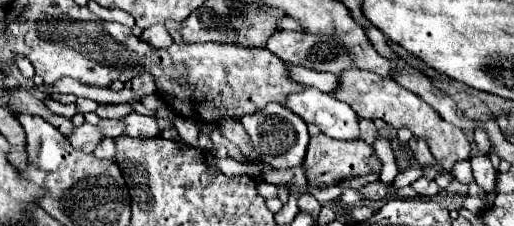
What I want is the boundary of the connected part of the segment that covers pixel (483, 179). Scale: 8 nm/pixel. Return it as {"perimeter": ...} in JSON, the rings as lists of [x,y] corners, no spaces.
{"perimeter":[[[473,156],[471,158],[471,166],[473,166],[473,178],[475,178],[475,182],[485,192],[491,192],[493,186],[495,186],[495,170],[491,166],[489,156]]]}

